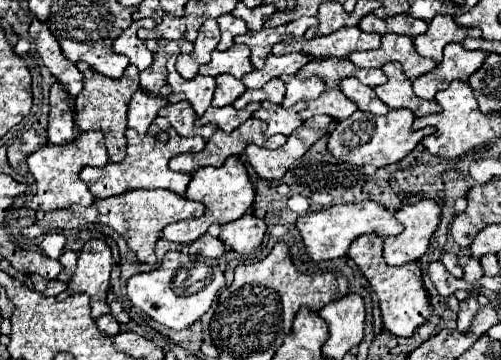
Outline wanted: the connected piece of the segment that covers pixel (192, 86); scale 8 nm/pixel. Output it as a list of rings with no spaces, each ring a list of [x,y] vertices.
[[[175,56],[169,60],[169,76],[167,76],[167,84],[171,86],[171,94],[169,94],[169,102],[181,102],[187,100],[193,104],[197,116],[205,114],[205,110],[211,106],[211,98],[215,92],[215,78],[211,76],[201,76],[197,74],[193,80],[185,80],[181,78],[181,74],[175,70]]]

